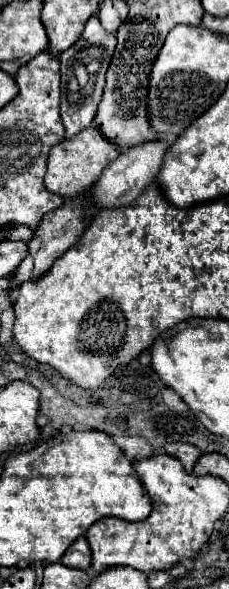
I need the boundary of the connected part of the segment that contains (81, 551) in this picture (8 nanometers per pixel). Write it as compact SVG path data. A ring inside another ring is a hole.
M80 536L60 558L62 564L70 566L70 568L80 568L80 570L88 570L90 562L92 562L92 554L88 548L88 542L84 536Z

